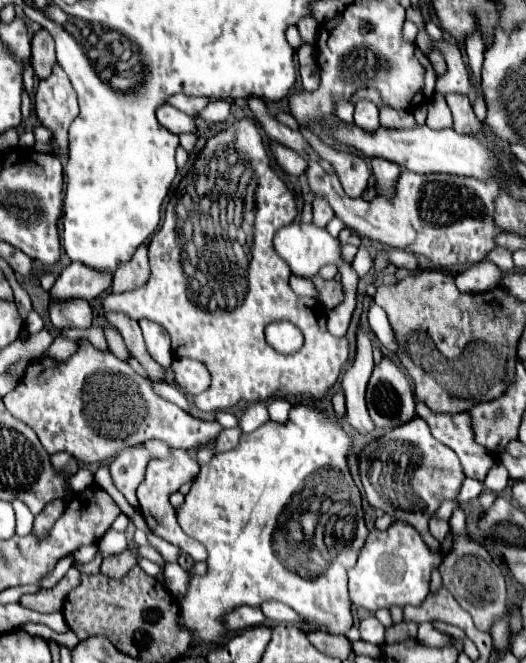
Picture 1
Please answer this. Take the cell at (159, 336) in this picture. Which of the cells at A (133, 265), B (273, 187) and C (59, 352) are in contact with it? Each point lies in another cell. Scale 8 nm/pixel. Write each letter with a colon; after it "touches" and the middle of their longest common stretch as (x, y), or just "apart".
A: apart
B: touches (165, 331)
C: apart

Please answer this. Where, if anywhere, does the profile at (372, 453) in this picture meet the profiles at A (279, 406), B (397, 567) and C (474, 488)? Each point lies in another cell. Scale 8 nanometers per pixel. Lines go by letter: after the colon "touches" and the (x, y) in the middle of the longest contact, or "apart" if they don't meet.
A: apart
B: touches (418, 532)
C: touches (459, 489)

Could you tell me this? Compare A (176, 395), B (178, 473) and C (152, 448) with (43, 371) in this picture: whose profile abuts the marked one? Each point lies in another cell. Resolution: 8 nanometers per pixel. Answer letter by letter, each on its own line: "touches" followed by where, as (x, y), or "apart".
A: touches (165, 399)
B: touches (178, 448)
C: touches (139, 444)

